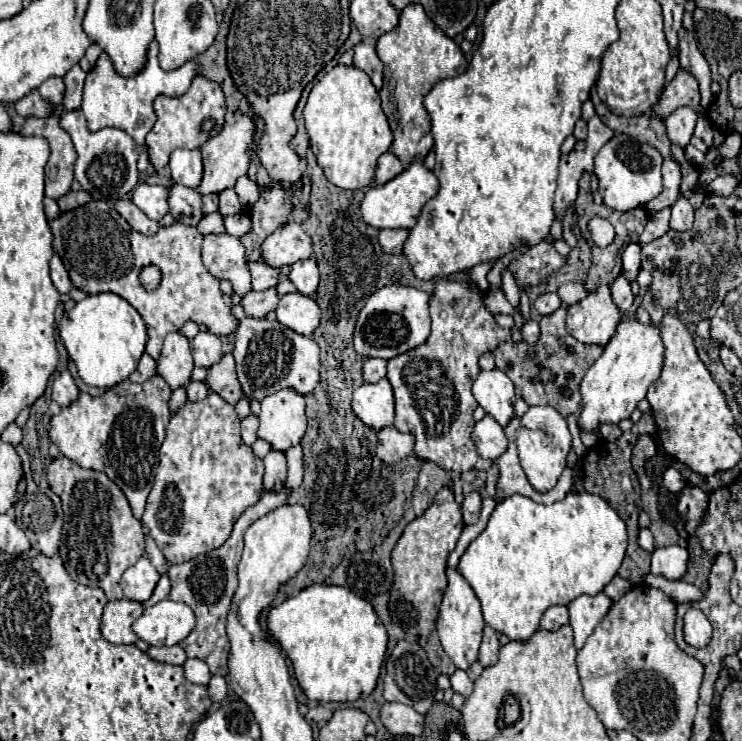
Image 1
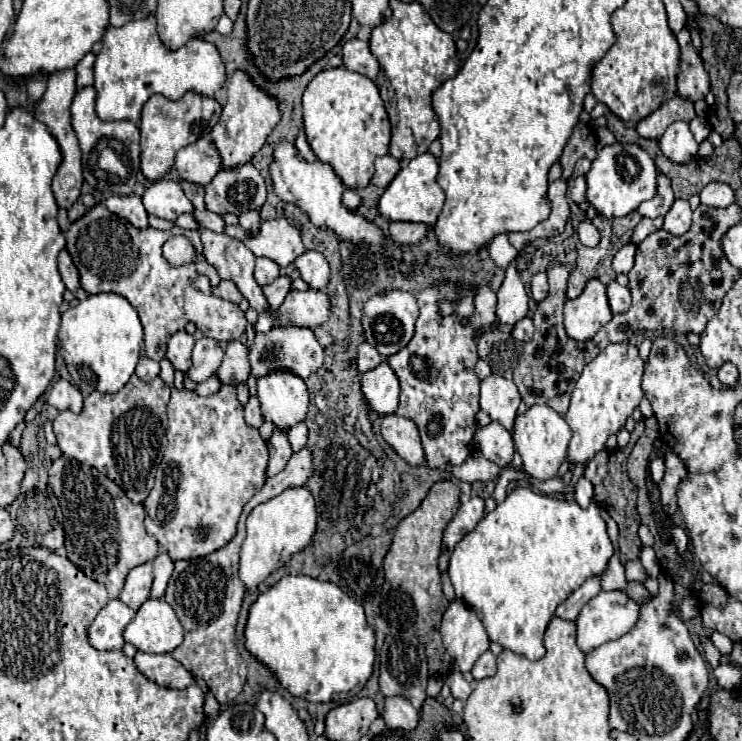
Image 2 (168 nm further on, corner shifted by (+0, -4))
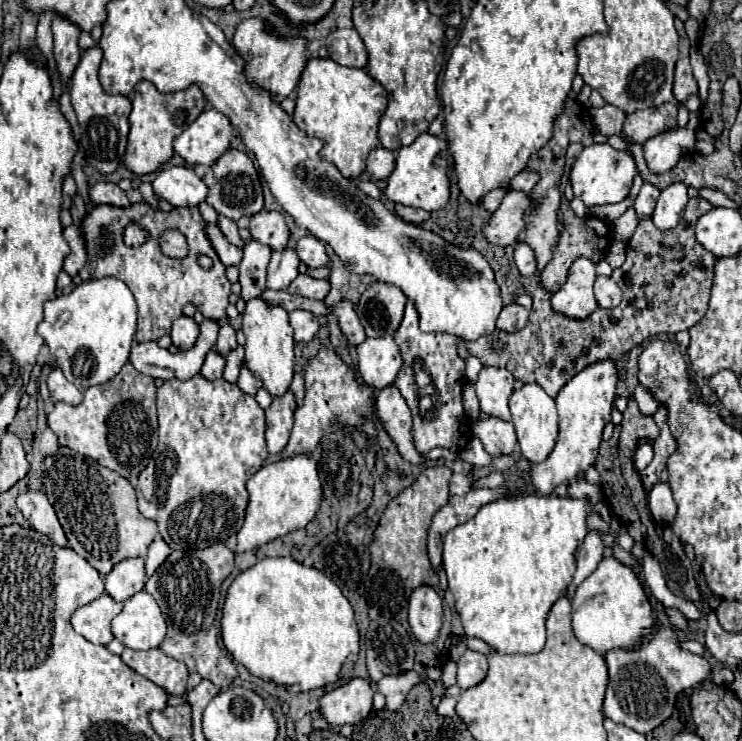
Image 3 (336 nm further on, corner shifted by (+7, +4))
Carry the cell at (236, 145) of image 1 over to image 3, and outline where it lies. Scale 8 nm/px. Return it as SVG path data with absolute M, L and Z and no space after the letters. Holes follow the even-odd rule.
M258 18L244 20L236 28L236 34L234 34L234 40L232 40L232 46L234 46L236 54L242 56L242 60L244 60L246 78L252 84L256 84L260 90L270 92L272 100L276 104L280 104L296 88L296 84L300 80L300 74L302 74L302 70L306 66L306 60L304 60L306 44L308 42L300 40L300 38L294 38L294 40L274 38L272 34L266 32L264 22L258 20Z

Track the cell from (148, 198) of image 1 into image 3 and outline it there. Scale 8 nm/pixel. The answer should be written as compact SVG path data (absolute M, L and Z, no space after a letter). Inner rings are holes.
M172 166L160 170L152 180L152 188L158 200L166 200L176 208L198 206L208 194L202 178L198 178L194 170L186 166Z

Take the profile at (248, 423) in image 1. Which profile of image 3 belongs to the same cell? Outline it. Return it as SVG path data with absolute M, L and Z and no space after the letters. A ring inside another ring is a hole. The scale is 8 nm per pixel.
M246 366L240 368L240 378L238 378L238 386L242 392L250 394L250 396L256 396L256 392L262 388L260 380L256 380L256 376L252 376L252 372L248 372Z

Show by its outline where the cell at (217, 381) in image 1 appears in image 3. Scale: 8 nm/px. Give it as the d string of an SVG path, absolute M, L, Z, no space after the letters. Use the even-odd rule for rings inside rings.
M222 324L220 332L218 332L218 342L216 342L216 352L222 356L228 356L232 350L236 350L236 332L230 324Z

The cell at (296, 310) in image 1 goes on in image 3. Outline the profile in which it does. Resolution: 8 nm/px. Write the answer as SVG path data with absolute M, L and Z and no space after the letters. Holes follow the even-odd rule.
M298 274L298 278L288 286L288 292L294 296L310 298L310 300L324 300L330 292L328 280L314 280L306 274Z

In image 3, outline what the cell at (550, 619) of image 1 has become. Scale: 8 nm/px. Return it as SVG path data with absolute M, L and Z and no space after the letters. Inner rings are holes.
M588 532L580 552L578 552L578 570L574 572L574 578L570 582L570 586L566 588L566 598L572 600L576 588L598 568L600 560L602 560L602 550L604 550L604 544L600 540L600 534L596 532Z

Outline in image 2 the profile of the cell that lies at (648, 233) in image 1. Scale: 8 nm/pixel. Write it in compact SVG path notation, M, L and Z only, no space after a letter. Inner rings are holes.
M643 217L641 221L635 226L633 236L631 236L631 244L639 244L641 240L645 240L651 232L659 230L663 226L663 217L657 217L653 220Z

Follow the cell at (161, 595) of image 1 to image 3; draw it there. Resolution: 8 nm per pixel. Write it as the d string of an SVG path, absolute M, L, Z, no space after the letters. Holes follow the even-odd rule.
M158 534L146 554L146 576L148 578L158 570L158 566L168 558L168 554L170 554L170 548L168 548L168 544L164 544L162 536Z

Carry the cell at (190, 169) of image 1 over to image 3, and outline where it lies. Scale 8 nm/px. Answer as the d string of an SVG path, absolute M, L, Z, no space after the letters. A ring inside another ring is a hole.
M206 110L194 124L174 138L174 152L190 166L212 166L228 150L232 132L234 128L226 116L216 110Z

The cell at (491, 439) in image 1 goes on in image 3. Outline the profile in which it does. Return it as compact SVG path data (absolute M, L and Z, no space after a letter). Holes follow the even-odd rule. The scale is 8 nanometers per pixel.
M488 416L484 420L476 420L472 424L472 432L476 438L480 438L484 450L490 456L504 456L512 454L516 446L516 432L510 422L504 422L500 418Z

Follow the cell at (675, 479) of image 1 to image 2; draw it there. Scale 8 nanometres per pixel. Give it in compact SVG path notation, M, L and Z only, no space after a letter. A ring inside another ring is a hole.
M655 458L655 460L651 460L651 464L649 464L649 474L651 474L653 482L659 482L659 480L663 478L663 474L665 474L663 458Z

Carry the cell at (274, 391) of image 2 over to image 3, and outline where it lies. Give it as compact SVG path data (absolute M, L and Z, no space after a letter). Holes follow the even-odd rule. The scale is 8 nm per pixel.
M248 300L246 312L242 316L242 332L246 336L246 366L262 380L262 388L272 396L284 396L294 378L294 340L292 326L288 322L286 310L278 306L268 306L264 300Z

